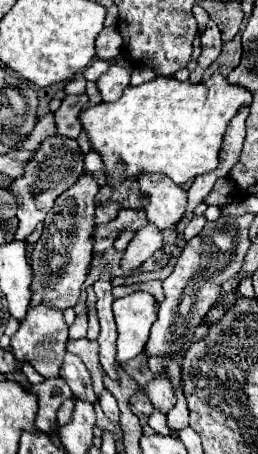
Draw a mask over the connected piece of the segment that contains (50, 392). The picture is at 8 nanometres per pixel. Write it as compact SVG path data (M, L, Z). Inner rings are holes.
M48 378L42 384L38 384L38 388L32 392L38 396L38 416L36 416L36 428L52 434L58 430L58 420L56 420L56 412L62 406L64 400L72 398L72 392L68 388L68 384L62 378Z

